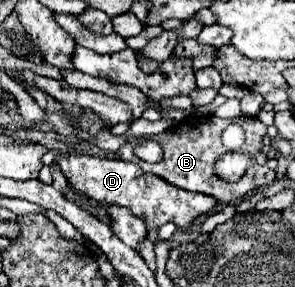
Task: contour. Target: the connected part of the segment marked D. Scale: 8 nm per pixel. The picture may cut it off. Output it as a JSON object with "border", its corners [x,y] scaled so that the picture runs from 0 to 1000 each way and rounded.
{"border":[[[200,537],[186,564],[207,578],[207,599],[220,606],[234,648],[336,704],[431,718],[458,753],[492,760],[505,794],[553,787],[559,774],[593,774],[607,794],[634,794],[675,746],[708,746],[736,704],[722,683],[600,655],[566,627],[553,627],[546,613],[525,620],[498,613],[471,578],[403,551],[336,551],[302,537],[275,537],[275,544]]]}

